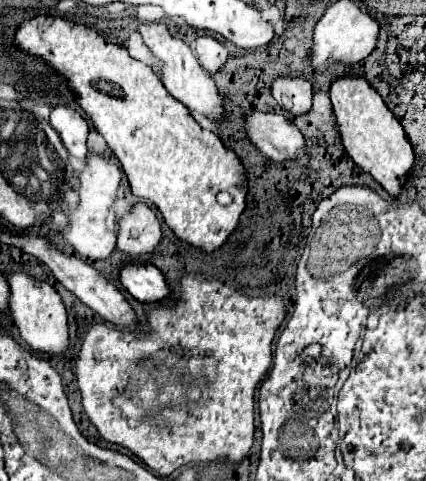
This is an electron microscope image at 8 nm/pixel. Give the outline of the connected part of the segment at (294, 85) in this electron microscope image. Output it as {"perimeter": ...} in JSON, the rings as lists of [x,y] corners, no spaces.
{"perimeter":[[[278,78],[272,84],[272,96],[292,116],[304,116],[312,108],[312,86],[304,78]]]}

